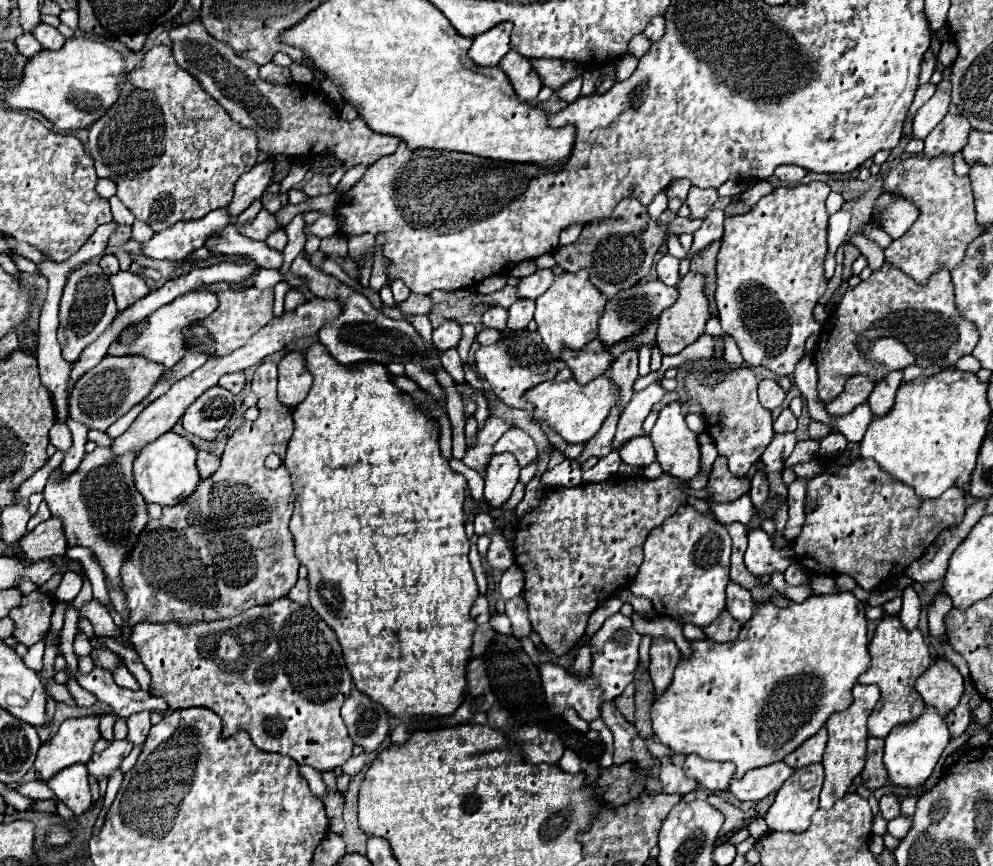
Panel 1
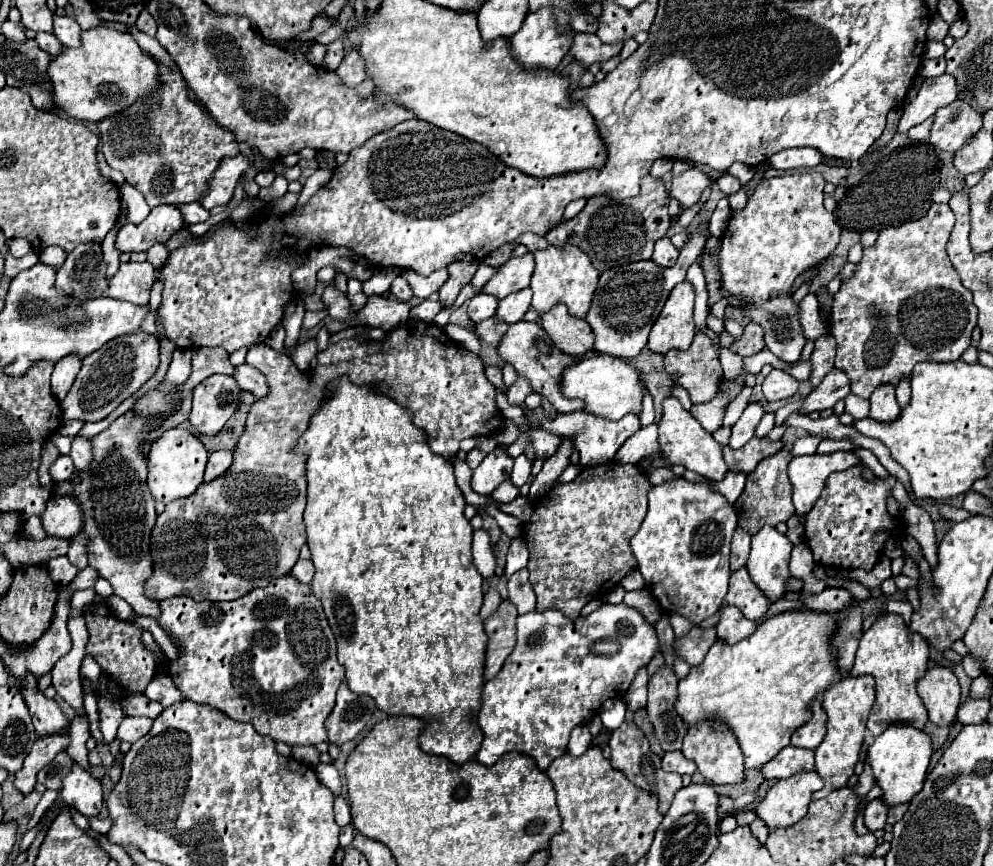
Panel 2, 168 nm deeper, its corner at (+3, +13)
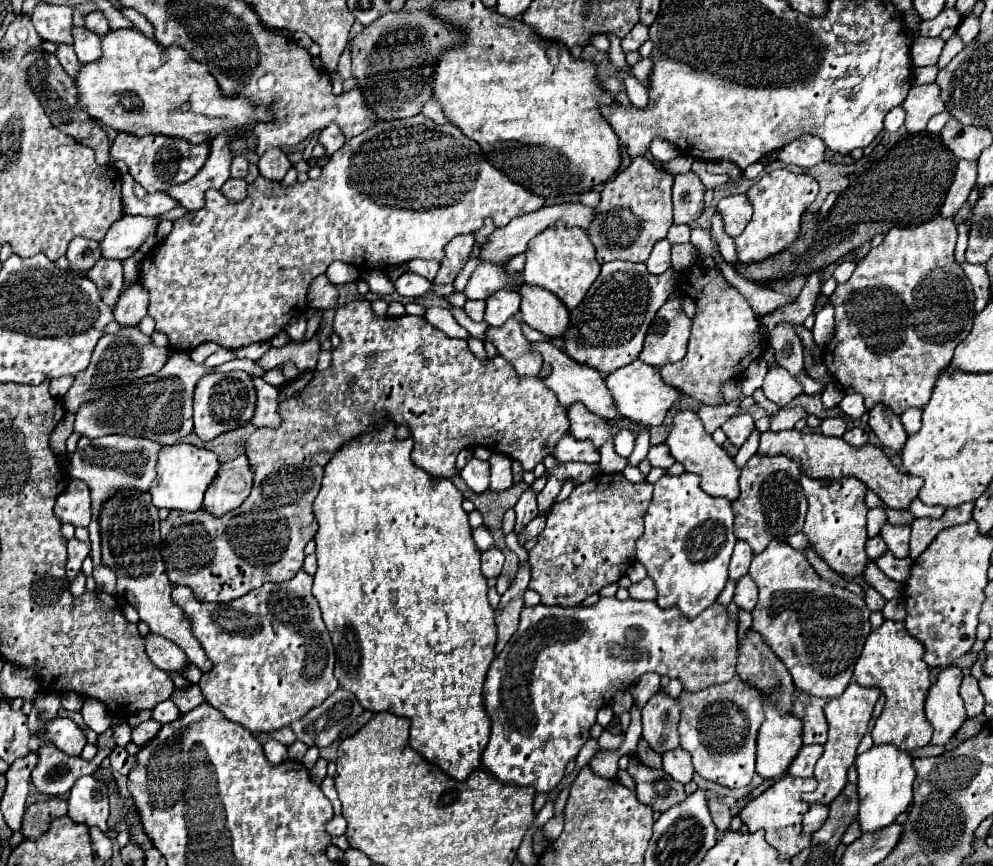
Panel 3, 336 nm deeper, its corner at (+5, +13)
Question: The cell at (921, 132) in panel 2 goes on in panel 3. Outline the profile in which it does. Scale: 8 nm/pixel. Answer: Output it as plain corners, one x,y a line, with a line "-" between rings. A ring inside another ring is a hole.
947,111
931,117
931,121
929,121
929,125
927,125
927,131
929,131
929,133
941,133
941,129
945,127
945,123
947,123
949,117
951,117
951,115
949,115

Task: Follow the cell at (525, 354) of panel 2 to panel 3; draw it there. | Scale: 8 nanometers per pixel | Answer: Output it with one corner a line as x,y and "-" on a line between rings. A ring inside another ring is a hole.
533,343
533,349
543,355
543,363
549,363
549,365
551,365
553,371
551,371
551,375
549,375
547,379
543,379
543,383
545,383
549,389
555,391
555,395
557,395
557,399
559,399
559,403
561,403
563,407
569,407
571,403
581,401
581,403
585,403
585,407
587,407
591,413
603,417
609,425
619,425
621,429
631,429
633,435
639,433
639,425
637,425
637,423
623,419
623,415
619,415
619,413
615,411
615,399
611,399
611,391
607,391
607,385
603,383
603,377
601,377
599,371
595,371
595,369
587,367
587,365
575,363
571,357
567,357
567,355
565,355
559,347
555,347
553,343

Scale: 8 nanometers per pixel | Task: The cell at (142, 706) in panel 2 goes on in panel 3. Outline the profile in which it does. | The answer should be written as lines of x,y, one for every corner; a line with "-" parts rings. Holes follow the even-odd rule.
171,699
153,707
153,719
163,725
173,723
179,717
181,717
181,711
179,711
179,707
175,707
175,703
171,703

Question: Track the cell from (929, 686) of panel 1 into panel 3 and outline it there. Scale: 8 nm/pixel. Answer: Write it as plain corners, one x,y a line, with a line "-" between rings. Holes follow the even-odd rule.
947,667
929,689
925,715
927,721
933,725
931,745
947,745
947,741
961,729
963,721
967,719
963,699
959,695
961,679
961,669

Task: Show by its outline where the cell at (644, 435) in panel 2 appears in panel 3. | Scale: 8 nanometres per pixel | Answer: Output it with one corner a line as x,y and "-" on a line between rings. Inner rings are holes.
665,443
653,445
653,447
649,449
647,459
651,461
653,467
661,467
661,469
667,469
667,467
671,467
671,465
675,463
675,459
673,459
673,455
669,453
669,447
667,447

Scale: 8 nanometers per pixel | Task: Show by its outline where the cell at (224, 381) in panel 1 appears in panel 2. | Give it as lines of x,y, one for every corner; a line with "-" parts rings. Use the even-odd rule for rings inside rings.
237,365
233,377
235,377
235,381
237,381
237,385
241,389
253,391
257,395
257,399
265,397
265,393
267,393
267,381
265,381
265,377
257,369
253,369
249,365

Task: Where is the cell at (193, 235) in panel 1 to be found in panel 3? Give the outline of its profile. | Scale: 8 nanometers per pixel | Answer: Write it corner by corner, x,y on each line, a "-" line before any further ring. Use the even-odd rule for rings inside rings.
125,215
121,217
115,225
109,227
107,235
99,241
101,255
105,259
127,259
131,257
141,243
153,233
157,227
155,217
131,217

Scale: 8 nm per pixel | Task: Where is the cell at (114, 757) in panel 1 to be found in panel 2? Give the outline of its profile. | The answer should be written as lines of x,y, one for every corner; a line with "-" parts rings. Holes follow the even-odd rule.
125,717
117,731
117,739
135,743
137,739
141,739
143,735
149,733
151,723
153,723
153,719
147,719
147,717

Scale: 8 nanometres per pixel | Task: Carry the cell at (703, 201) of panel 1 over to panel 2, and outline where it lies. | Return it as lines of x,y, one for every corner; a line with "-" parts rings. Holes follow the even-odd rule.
689,169
677,177
673,177
673,187
671,187
671,197
675,197
683,207
693,207
699,203
701,193
709,187
711,179
701,171
701,169

